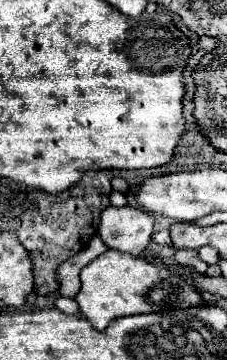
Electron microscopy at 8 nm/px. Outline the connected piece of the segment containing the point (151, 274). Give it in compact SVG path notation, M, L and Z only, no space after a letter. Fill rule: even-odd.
M109 249L107 253L103 253L103 257L97 257L87 267L83 267L81 291L77 293L75 301L79 303L81 313L93 323L93 327L97 331L103 331L117 317L137 315L137 313L157 313L163 309L183 307L183 305L185 309L201 305L201 295L193 289L193 285L189 281L185 281L183 285L181 281L185 279L153 263L147 263L141 257L133 257ZM163 299L171 299L171 301L163 303Z

